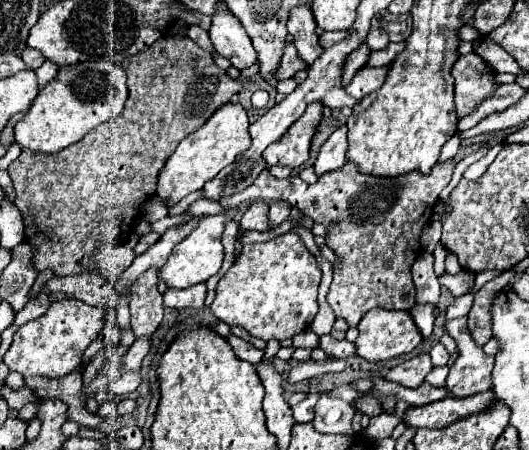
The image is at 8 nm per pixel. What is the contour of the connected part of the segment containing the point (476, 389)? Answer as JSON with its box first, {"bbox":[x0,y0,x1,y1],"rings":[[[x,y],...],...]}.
{"bbox":[445,317,493,397],"rings":[[[467,317],[445,321],[445,331],[457,341],[459,349],[459,357],[447,377],[447,391],[455,397],[469,397],[487,391],[491,387],[493,357],[485,355],[483,349],[473,343],[467,329]]]}

